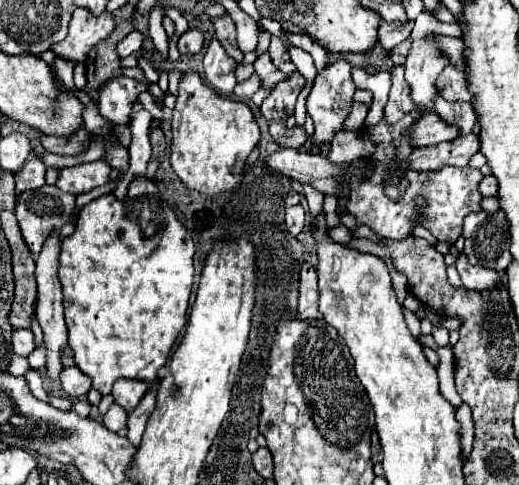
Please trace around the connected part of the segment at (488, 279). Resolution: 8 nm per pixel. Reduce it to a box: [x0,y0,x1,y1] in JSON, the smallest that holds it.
[455,254,501,292]

